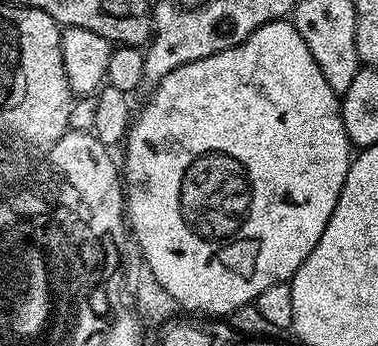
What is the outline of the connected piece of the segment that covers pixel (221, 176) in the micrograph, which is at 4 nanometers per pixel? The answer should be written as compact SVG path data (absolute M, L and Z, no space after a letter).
M283 19L273 21L267 25L261 25L259 29L252 31L252 35L248 35L248 39L244 39L244 43L233 45L231 49L225 49L211 57L193 61L184 67L176 67L176 71L164 75L162 82L157 85L149 96L150 98L147 99L146 106L139 113L137 110L124 142L124 150L126 149L126 165L124 161L124 196L126 198L126 213L133 240L138 240L139 246L137 245L137 248L140 250L140 256L143 262L148 267L152 267L152 275L156 279L160 279L160 287L164 287L164 291L168 291L171 302L175 306L183 305L186 308L183 310L189 311L194 315L209 315L211 318L225 318L227 315L232 315L240 307L253 303L260 295L260 291L264 291L267 287L272 287L272 283L290 281L296 270L304 263L304 259L308 259L308 255L312 255L316 243L320 243L320 235L324 235L324 227L328 227L328 219L332 219L332 211L336 211L336 199L340 199L340 191L344 187L344 179L348 179L348 167L352 160L352 146L348 135L344 131L344 119L342 118L342 106L340 104L339 94L334 93L332 87L328 87L328 79L324 79L324 75L320 75L320 67L316 67L316 59L312 59L312 51L308 51L308 43L304 43L304 39L300 39L300 31L296 31L296 27L289 20Z

